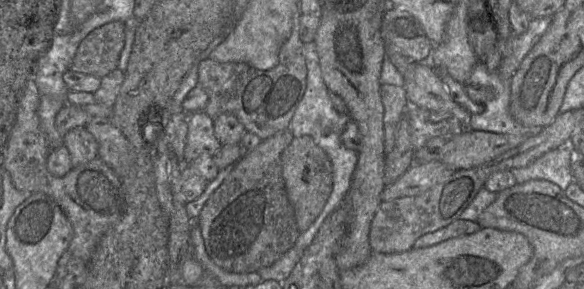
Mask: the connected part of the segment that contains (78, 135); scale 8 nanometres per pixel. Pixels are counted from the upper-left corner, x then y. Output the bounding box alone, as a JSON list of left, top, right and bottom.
[63,126,98,168]

